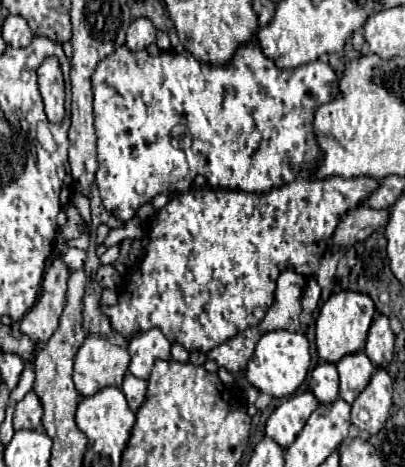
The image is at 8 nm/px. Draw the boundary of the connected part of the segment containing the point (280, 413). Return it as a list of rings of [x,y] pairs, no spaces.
[[[303,392],[287,398],[269,416],[265,436],[271,436],[271,440],[275,440],[281,448],[289,448],[317,406],[319,402],[311,392]]]

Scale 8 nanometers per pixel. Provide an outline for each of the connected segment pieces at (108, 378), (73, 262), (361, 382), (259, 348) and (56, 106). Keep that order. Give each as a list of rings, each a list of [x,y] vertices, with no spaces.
[[[89,334],[75,354],[73,382],[81,396],[93,396],[105,386],[121,386],[129,352],[103,336]]]
[[[69,248],[64,254],[63,260],[65,265],[71,270],[79,270],[84,267],[87,254],[85,251],[77,248]]]
[[[359,352],[345,356],[337,362],[339,378],[341,378],[341,388],[339,388],[339,398],[345,400],[347,404],[353,404],[355,396],[367,388],[367,380],[371,380],[371,372],[375,372],[375,366],[371,360]]]
[[[277,330],[263,334],[255,346],[255,352],[247,364],[247,380],[263,394],[271,398],[287,398],[291,396],[305,380],[311,366],[309,358],[309,342],[301,332]]]
[[[49,56],[39,66],[39,92],[45,104],[45,114],[53,124],[61,124],[65,116],[65,84],[59,60]]]

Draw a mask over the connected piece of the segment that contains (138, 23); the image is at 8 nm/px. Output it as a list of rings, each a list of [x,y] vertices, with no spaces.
[[[137,18],[127,30],[125,46],[133,52],[145,50],[149,44],[155,42],[155,36],[157,36],[157,28],[153,26],[153,22],[149,18]]]

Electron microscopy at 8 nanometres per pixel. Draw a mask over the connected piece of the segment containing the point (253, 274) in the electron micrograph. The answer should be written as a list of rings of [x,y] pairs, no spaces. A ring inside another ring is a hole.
[[[299,172],[295,182],[285,184],[281,188],[273,188],[271,192],[265,194],[247,194],[247,192],[229,192],[229,190],[209,190],[209,188],[191,188],[187,192],[175,194],[167,206],[163,210],[159,210],[153,220],[151,220],[151,230],[149,230],[149,244],[145,248],[145,258],[137,268],[137,278],[133,278],[131,286],[127,286],[121,294],[119,294],[119,302],[115,306],[105,306],[105,314],[109,316],[113,330],[123,334],[127,340],[131,338],[133,332],[137,330],[151,330],[151,328],[159,328],[169,342],[179,342],[183,344],[187,350],[201,350],[201,352],[209,352],[211,348],[219,346],[221,342],[233,338],[235,334],[243,332],[249,326],[259,324],[259,320],[265,316],[267,308],[273,302],[273,292],[275,292],[275,280],[277,276],[285,270],[285,268],[293,268],[303,276],[313,276],[319,268],[321,262],[321,240],[333,236],[335,226],[339,222],[339,218],[349,212],[351,208],[357,208],[375,188],[377,182],[373,178],[327,178],[327,180],[311,180],[309,172]]]

